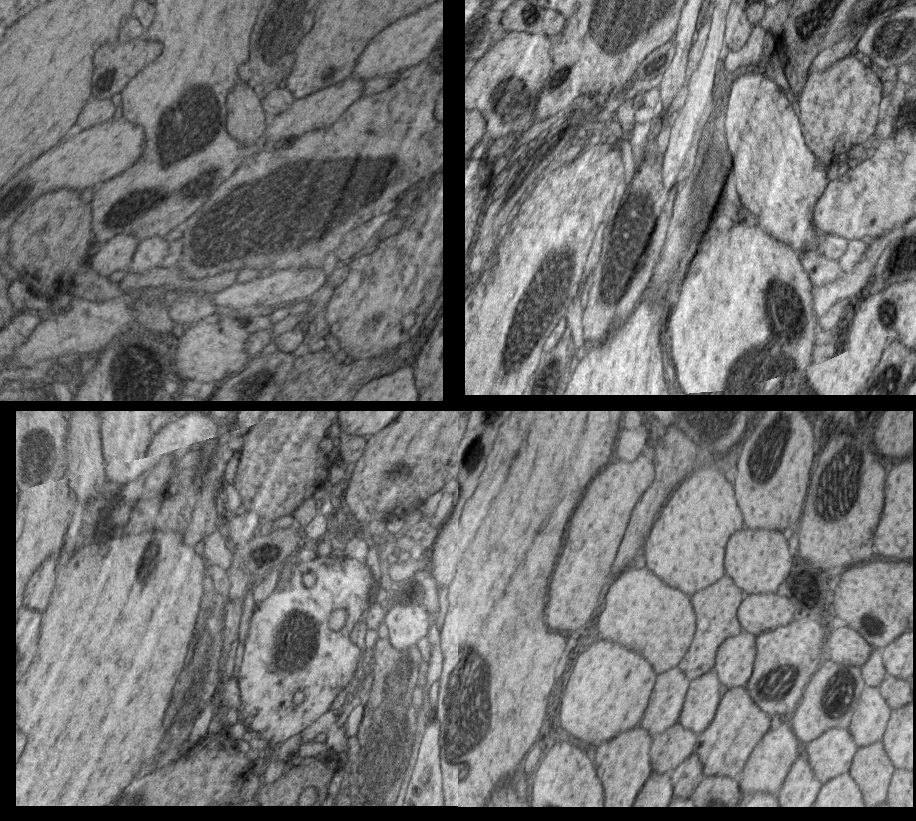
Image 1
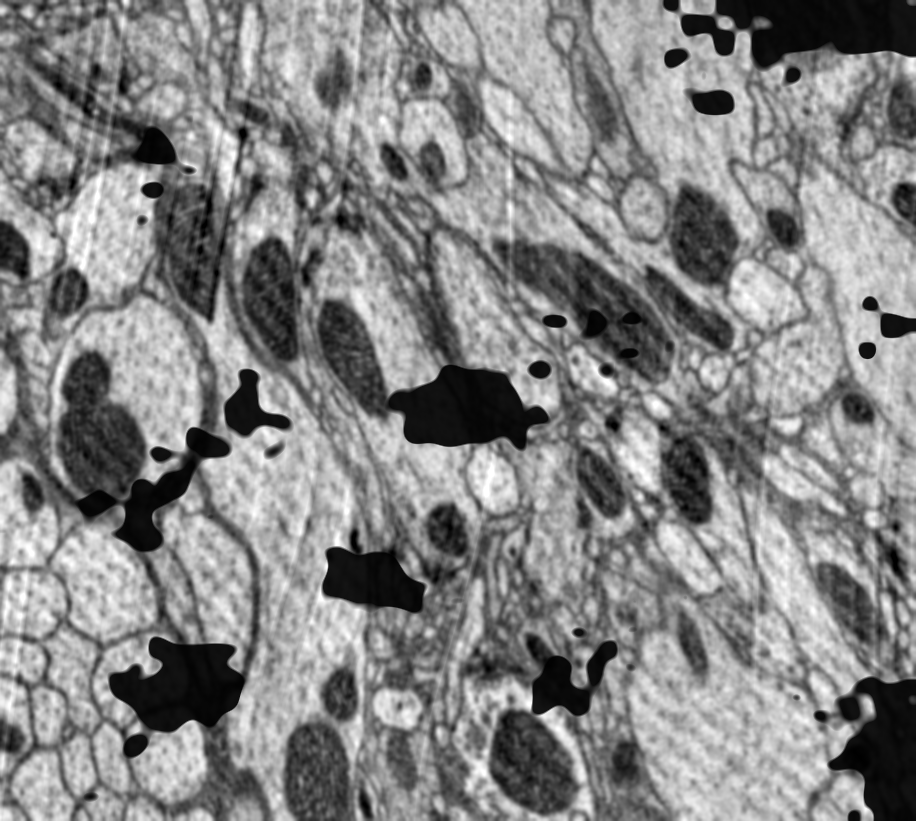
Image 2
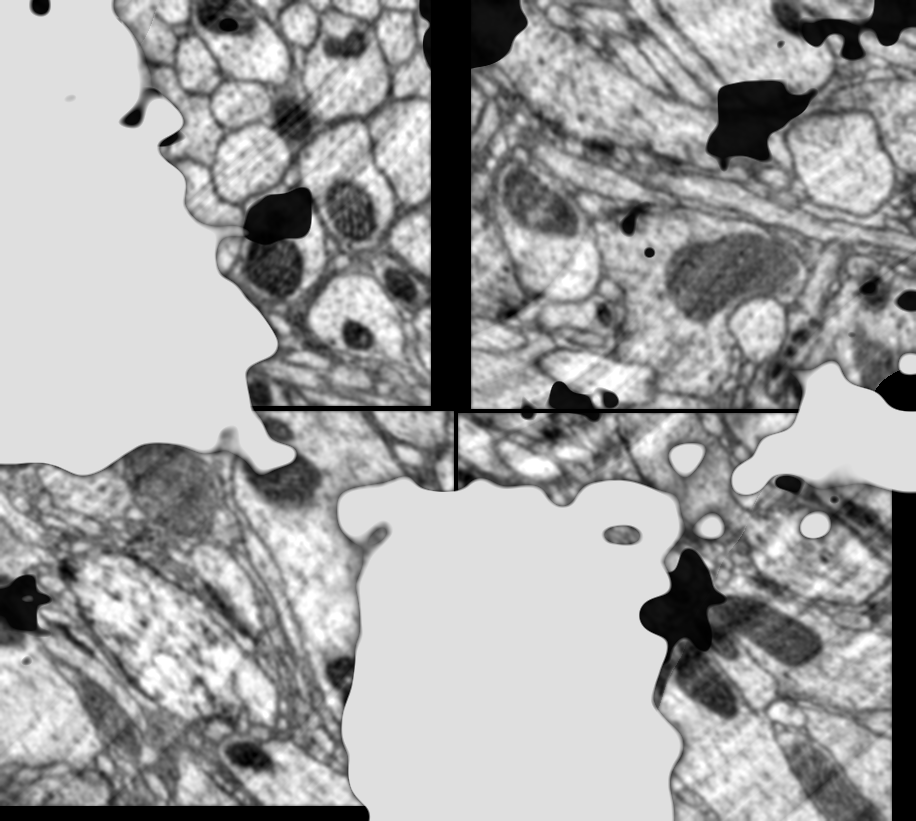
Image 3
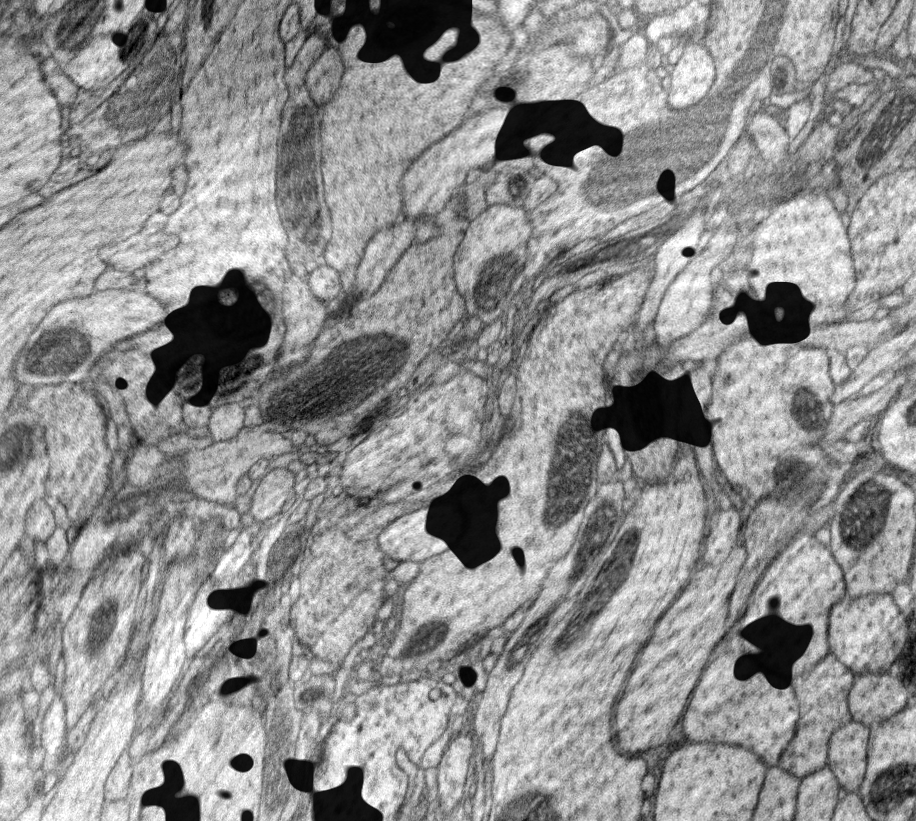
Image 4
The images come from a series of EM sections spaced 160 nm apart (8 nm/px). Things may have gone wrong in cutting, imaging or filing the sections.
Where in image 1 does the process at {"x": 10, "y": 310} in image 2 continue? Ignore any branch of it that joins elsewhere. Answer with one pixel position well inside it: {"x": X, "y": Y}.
{"x": 820, "y": 270}

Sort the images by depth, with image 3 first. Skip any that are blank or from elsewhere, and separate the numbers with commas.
3, 4, 1, 2

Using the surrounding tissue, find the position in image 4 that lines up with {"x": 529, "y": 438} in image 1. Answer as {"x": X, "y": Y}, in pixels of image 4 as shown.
{"x": 626, "y": 558}

